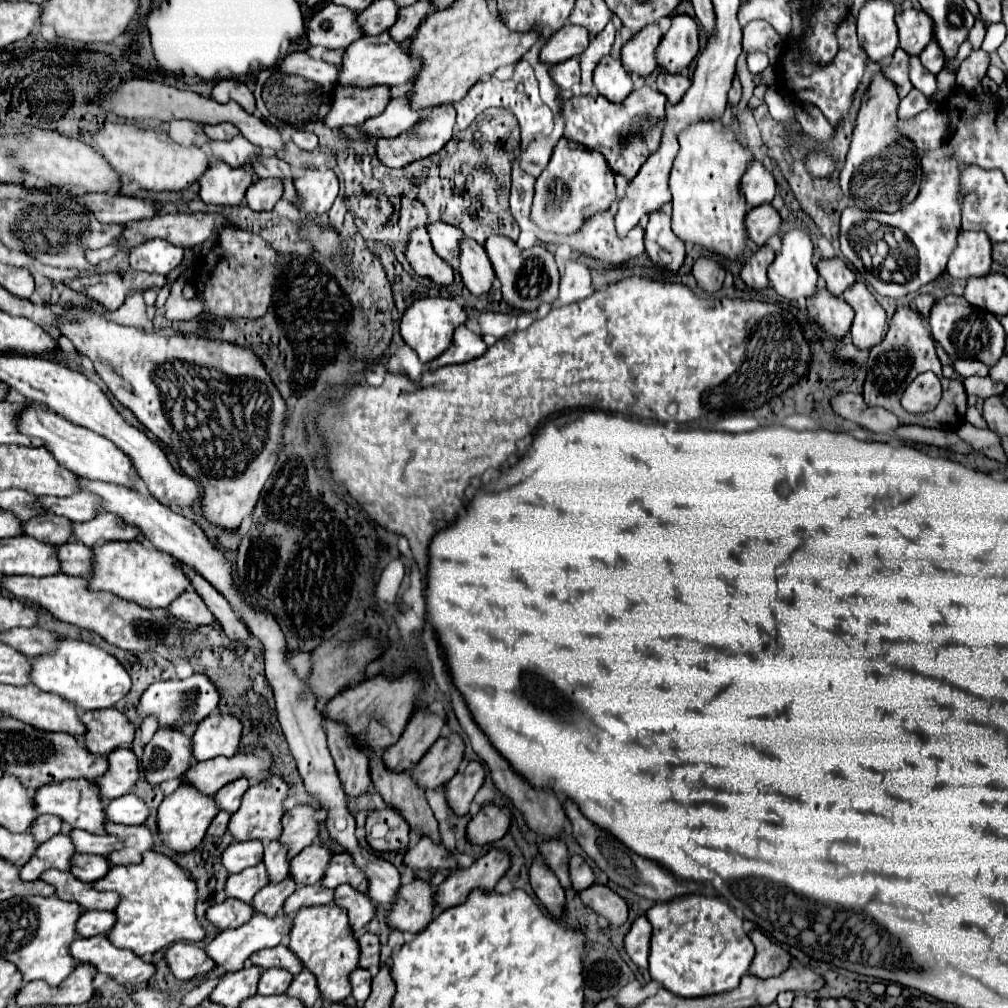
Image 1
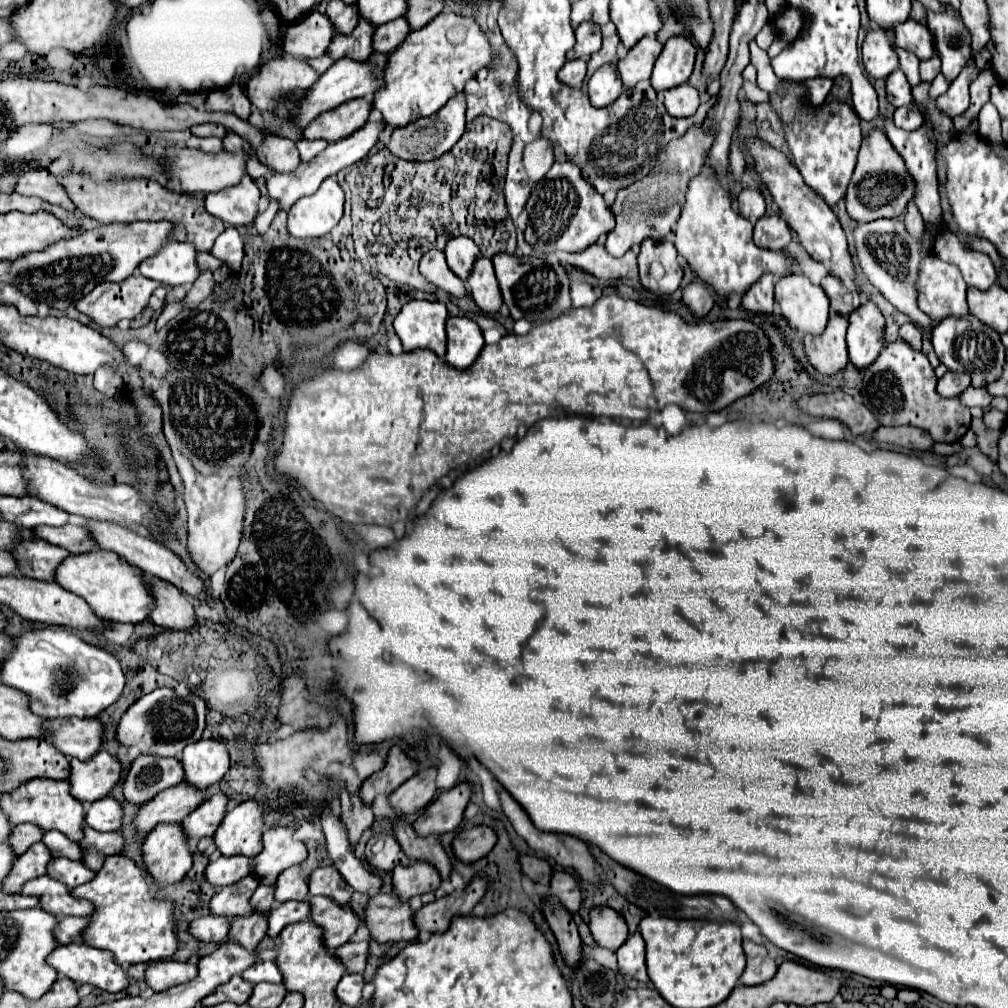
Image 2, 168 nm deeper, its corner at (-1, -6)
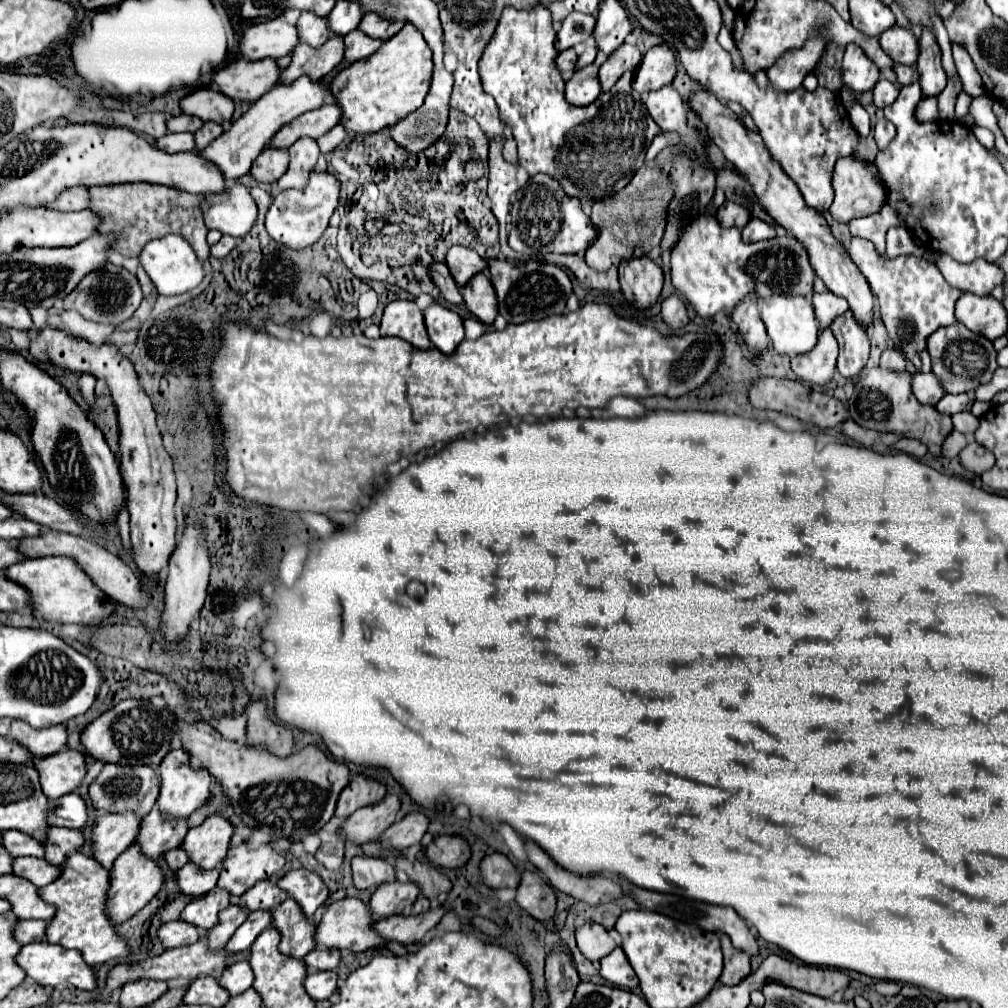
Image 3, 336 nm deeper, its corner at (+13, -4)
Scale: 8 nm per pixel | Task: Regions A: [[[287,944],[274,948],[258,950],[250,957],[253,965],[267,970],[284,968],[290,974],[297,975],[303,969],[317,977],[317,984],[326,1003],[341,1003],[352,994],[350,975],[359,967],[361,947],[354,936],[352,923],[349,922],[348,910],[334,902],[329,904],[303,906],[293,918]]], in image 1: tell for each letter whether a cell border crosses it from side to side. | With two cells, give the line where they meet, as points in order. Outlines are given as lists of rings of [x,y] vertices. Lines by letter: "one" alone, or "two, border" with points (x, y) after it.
A: two, border (287, 944), (297, 956), (305, 968)

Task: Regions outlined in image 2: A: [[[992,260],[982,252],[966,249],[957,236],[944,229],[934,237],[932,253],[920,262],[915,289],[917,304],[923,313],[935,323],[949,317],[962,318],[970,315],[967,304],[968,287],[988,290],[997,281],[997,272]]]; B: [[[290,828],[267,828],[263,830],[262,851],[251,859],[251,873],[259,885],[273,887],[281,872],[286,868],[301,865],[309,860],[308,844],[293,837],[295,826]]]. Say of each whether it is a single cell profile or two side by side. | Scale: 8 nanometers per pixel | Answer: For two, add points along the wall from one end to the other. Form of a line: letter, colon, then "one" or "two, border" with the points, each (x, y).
A: two, border (932, 253), (948, 263), (953, 263), (969, 286)
B: one

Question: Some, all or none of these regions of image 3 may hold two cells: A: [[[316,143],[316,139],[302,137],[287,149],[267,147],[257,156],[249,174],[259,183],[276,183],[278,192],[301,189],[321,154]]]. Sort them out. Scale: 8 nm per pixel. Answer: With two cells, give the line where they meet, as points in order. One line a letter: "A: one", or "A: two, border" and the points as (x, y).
A: two, border (287, 149), (288, 165), (276, 182)

